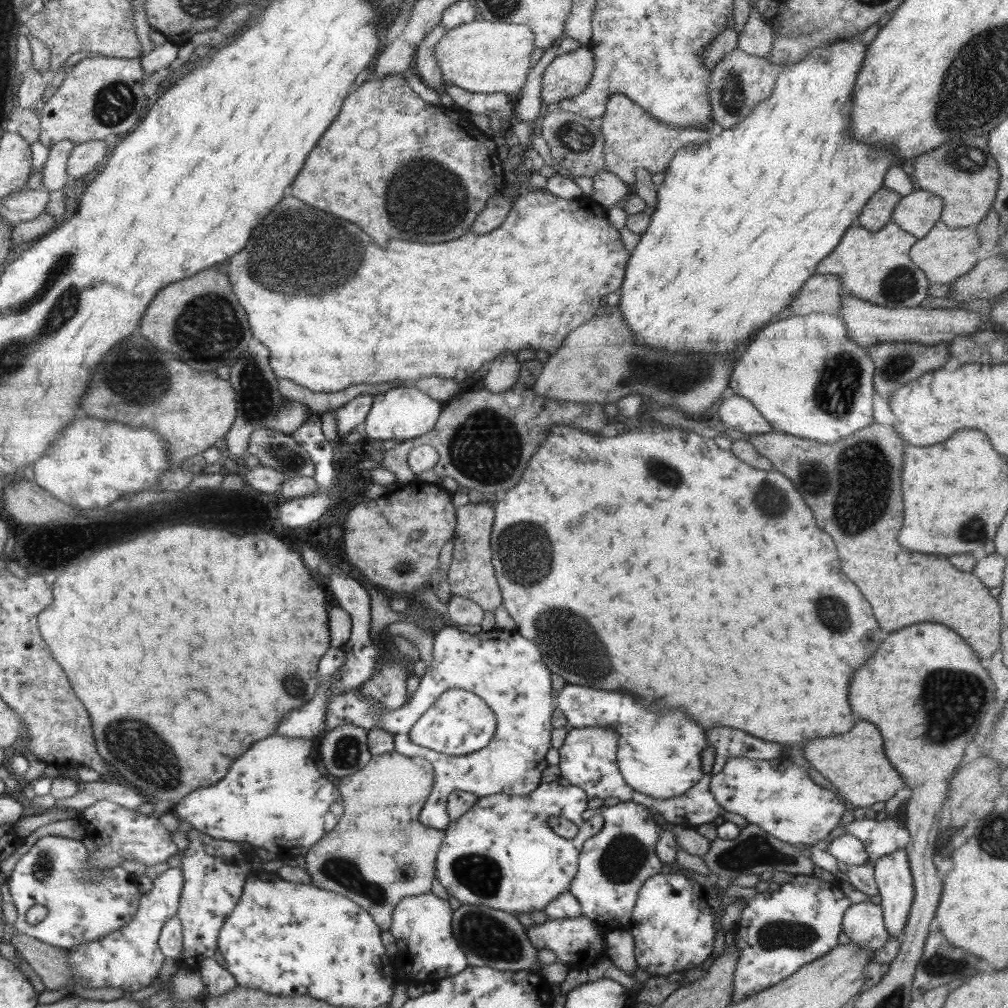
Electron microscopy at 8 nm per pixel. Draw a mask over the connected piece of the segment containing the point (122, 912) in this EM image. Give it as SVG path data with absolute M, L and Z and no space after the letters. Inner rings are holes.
M54 835L40 836L36 840L16 863L7 884L17 908L15 930L63 949L94 942L120 930L134 918L143 895L135 875L120 865L105 873L93 871L89 869L89 851L82 840ZM34 905L45 906L48 914L43 921L30 925L25 916Z

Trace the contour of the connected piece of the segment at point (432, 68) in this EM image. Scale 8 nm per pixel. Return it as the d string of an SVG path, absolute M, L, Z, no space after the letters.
M440 24L436 25L431 31L428 31L428 34L425 34L416 53L415 72L426 85L436 91L442 91L446 85L446 80L438 68L438 61L435 57L436 44L445 34L445 28Z

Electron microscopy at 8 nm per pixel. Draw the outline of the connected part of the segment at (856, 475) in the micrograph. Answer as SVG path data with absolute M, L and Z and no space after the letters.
M873 422L838 442L828 444L801 439L780 431L749 435L730 432L728 434L739 436L753 444L762 456L770 460L774 469L792 480L796 490L804 496L806 504L812 508L816 524L834 538L842 572L860 588L864 596L868 596L866 600L870 602L882 630L896 632L898 628L912 626L918 622L940 623L959 634L981 662L989 663L1001 646L1003 625L999 602L990 595L989 588L973 572L958 570L947 556L926 556L918 552L908 552L896 540L904 520L900 484L902 484L902 460L904 460L906 442L892 425Z

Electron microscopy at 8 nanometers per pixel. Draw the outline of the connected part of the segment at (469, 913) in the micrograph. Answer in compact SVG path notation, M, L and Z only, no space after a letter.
M465 904L453 911L452 936L464 951L469 965L496 968L496 970L532 972L550 984L560 984L569 973L570 967L562 963L542 965L537 948L532 944L525 926L509 912L484 905Z

